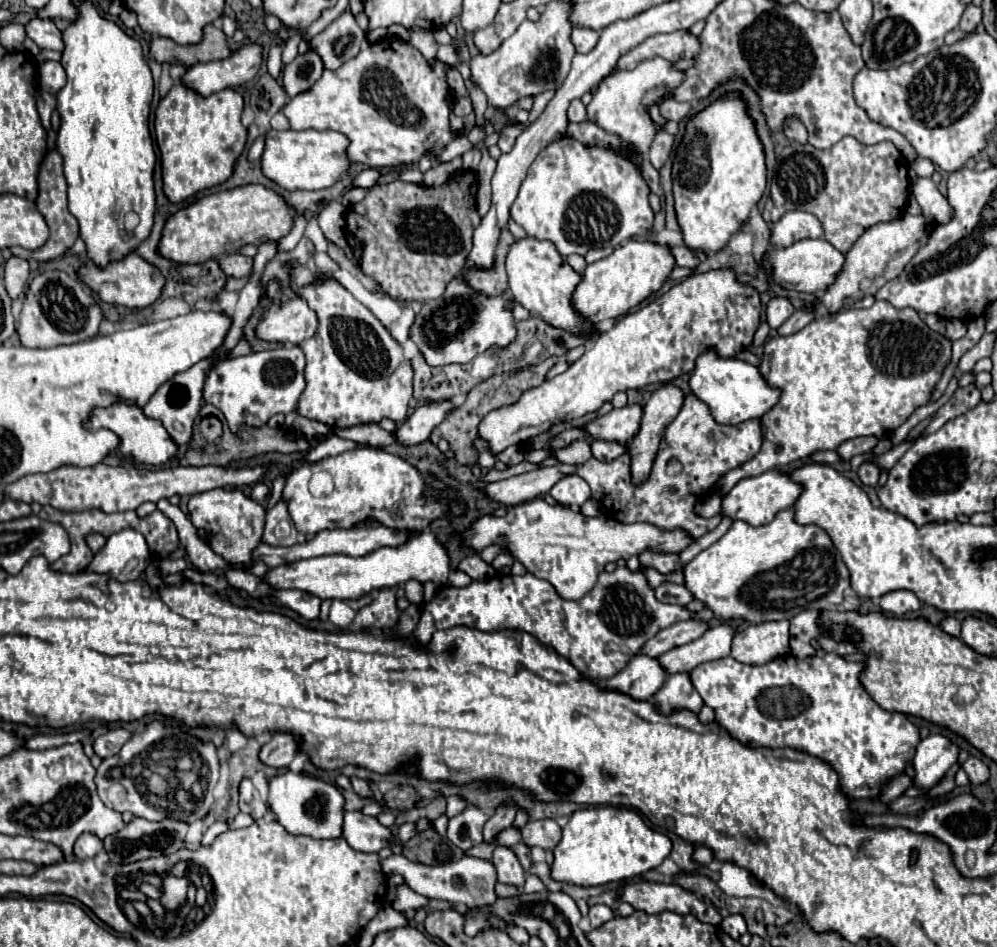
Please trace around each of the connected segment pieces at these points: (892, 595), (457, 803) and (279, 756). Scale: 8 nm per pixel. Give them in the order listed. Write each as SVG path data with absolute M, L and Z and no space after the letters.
M894 590L880 598L880 608L894 616L904 616L906 612L916 612L920 608L920 600L910 590Z
M448 796L448 810L446 810L446 816L452 818L452 816L456 816L458 812L462 812L466 806L468 806L468 800L466 800L464 796Z
M278 732L266 746L262 746L260 760L274 768L288 768L300 754L300 740L290 732Z

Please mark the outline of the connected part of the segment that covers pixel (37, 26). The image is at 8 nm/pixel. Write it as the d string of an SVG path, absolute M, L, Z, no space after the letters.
M32 18L24 24L26 36L32 38L42 50L58 50L62 52L62 32L56 28L52 20Z

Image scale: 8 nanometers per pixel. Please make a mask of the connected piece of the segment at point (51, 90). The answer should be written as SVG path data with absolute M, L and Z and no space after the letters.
M48 60L40 68L40 88L48 94L58 94L66 84L66 72L60 62Z

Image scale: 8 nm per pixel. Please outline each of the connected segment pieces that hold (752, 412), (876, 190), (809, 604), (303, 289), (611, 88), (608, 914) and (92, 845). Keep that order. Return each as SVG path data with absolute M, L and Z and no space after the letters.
M706 348L706 352L696 358L696 366L688 384L690 390L708 404L710 414L718 424L740 424L742 420L760 418L780 398L780 392L762 380L756 366L738 358L722 358L714 348Z
M846 136L832 148L818 150L812 144L792 142L778 154L776 176L770 184L770 200L766 202L762 216L766 224L774 224L774 220L780 220L790 210L810 212L822 222L824 240L846 254L864 230L878 222L892 222L902 216L908 196L908 164L906 160L902 162L902 154L894 144L882 142L864 146L852 136Z
M782 510L764 526L754 526L736 520L730 530L712 546L702 550L684 566L684 586L700 600L718 620L748 620L752 624L768 620L790 620L804 610L826 610L844 600L844 590L850 586L850 572L834 548L830 536L818 526L800 526L794 522L792 510Z
M294 262L290 280L300 298L304 298L318 316L316 334L300 342L302 352L306 352L306 390L300 396L298 412L310 420L324 422L330 428L350 428L356 424L380 422L382 418L402 424L412 398L412 368L408 368L410 362L404 358L402 346L390 336L382 322L334 278L322 276L318 270L310 270Z
M644 60L638 64L638 68L630 72L614 72L608 74L600 86L598 92L592 96L592 102L586 106L588 120L604 128L606 132L618 134L626 142L634 144L642 156L646 156L650 148L650 140L654 138L656 126L652 118L648 116L648 104L660 102L666 96L666 88L674 88L674 84L682 82L682 72L674 70L672 62L668 60Z
M598 904L598 906L590 906L590 914L588 914L588 918L590 918L590 924L592 924L592 928L598 928L598 926L602 926L606 920L610 920L614 916L614 912L612 912L612 908L608 908L608 906L604 906L604 904Z
M82 834L74 844L74 856L78 860L86 860L96 856L102 850L102 840L94 834Z

